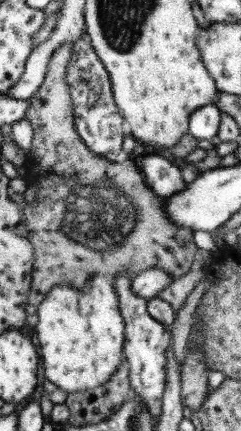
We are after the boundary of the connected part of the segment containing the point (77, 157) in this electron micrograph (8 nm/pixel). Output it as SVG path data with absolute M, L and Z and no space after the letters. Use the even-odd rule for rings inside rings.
M64 42L52 52L44 81L30 98L25 114L25 119L34 130L31 149L27 151L30 161L24 164L25 172L28 173L26 181L28 185L37 182L41 191L36 194L34 207L24 208L25 237L32 245L35 258L25 321L26 327L31 329L38 321L38 305L54 285L64 283L84 289L92 275L104 275L113 279L128 271L130 275L137 276L150 267L162 269L164 273L172 275L175 282L190 271L198 251L193 241L193 231L170 220L168 212L164 210L166 198L154 193L148 186L137 159L130 156L124 163L106 160L96 156L82 142L75 127L74 106L66 79L73 44Z

